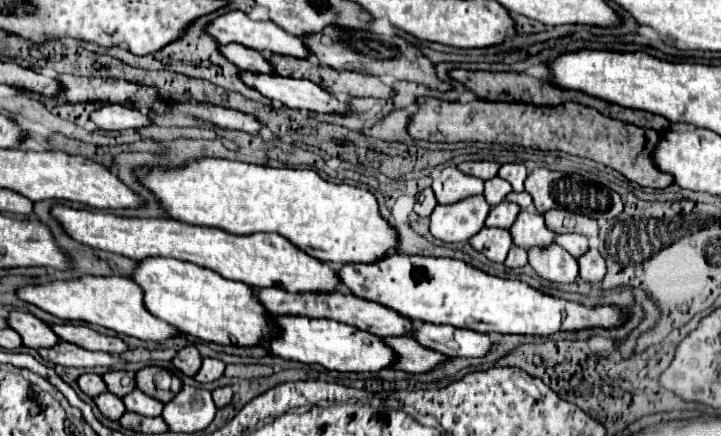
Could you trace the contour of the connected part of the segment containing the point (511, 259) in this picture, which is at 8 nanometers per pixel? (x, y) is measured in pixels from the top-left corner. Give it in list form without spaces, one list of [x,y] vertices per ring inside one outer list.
[[[512,246],[510,252],[508,252],[508,258],[506,258],[506,266],[510,266],[510,268],[520,268],[520,266],[524,266],[526,262],[528,262],[526,250],[520,248],[520,246]]]

